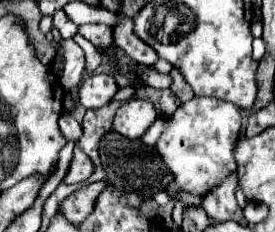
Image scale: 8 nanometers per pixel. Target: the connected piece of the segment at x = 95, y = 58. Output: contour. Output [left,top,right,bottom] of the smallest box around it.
[73,33,102,73]

